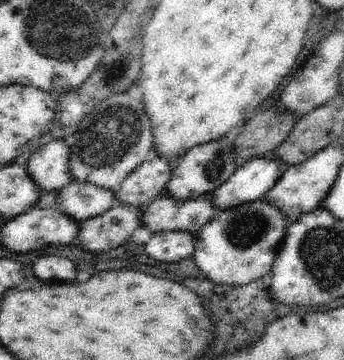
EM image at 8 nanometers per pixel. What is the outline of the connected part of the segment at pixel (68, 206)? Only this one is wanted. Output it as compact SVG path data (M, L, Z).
M72 181L58 192L56 207L75 222L82 223L117 204L112 190L90 182Z

